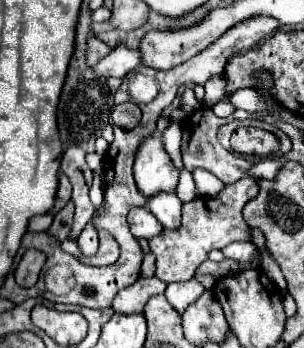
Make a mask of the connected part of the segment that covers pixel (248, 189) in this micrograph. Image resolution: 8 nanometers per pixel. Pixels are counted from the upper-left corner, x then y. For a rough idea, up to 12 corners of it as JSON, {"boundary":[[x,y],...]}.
{"boundary":[[247,175],[183,205],[177,231],[149,239],[165,283],[187,281],[211,249],[251,241]]}

